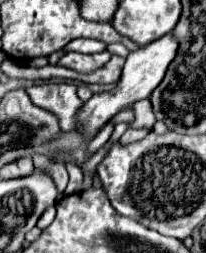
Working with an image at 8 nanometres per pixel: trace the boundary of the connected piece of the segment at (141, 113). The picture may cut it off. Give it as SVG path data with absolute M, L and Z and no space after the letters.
M149 99L137 101L133 105L133 113L135 113L135 121L131 123L131 127L153 127L155 117L153 117L153 107L149 105Z

